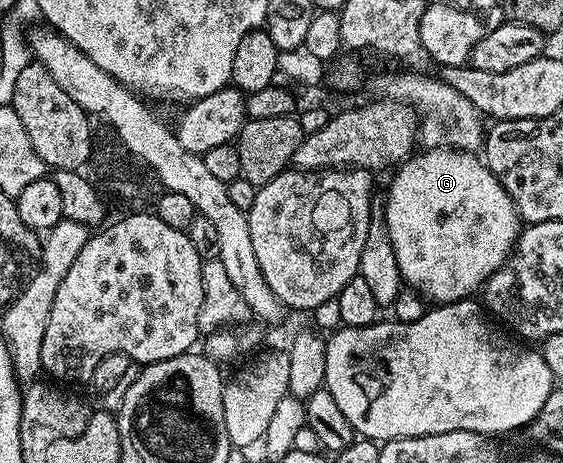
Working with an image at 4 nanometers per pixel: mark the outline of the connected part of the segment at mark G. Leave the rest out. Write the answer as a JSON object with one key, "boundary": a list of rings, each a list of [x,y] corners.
{"boundary":[[[464,150],[420,153],[413,153],[399,163],[397,174],[388,186],[388,203],[384,206],[382,221],[388,227],[401,279],[429,303],[460,302],[463,298],[472,298],[475,290],[477,293],[488,278],[508,261],[516,239],[520,237],[522,219],[506,188],[502,188],[477,155],[475,158]]]}

